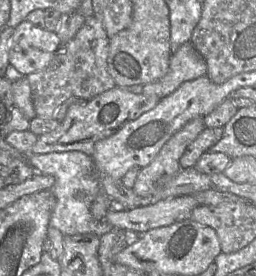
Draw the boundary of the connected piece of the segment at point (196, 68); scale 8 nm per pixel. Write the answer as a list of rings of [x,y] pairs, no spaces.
[[[190,41],[183,43],[170,57],[166,74],[143,87],[143,94],[160,99],[173,93],[182,83],[207,75],[207,65]]]

